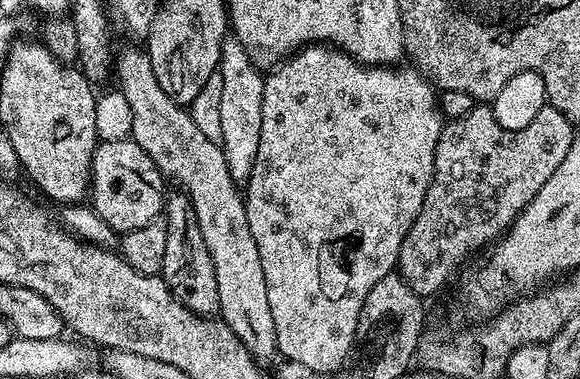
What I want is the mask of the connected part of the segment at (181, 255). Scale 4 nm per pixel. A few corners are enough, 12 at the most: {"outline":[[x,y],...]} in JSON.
{"outline":[[183,192],[162,210],[159,276],[192,313],[220,311],[218,279]]}

